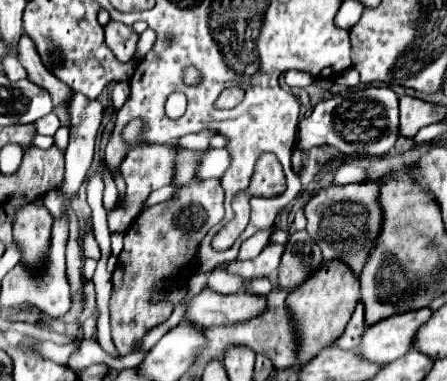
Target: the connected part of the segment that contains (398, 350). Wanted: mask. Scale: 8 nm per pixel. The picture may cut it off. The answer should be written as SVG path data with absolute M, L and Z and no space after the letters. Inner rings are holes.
M420 308L388 316L378 324L366 326L358 346L358 356L374 364L388 364L398 360L410 350L410 336L414 336L414 332L426 320L430 320L430 316L430 308Z

